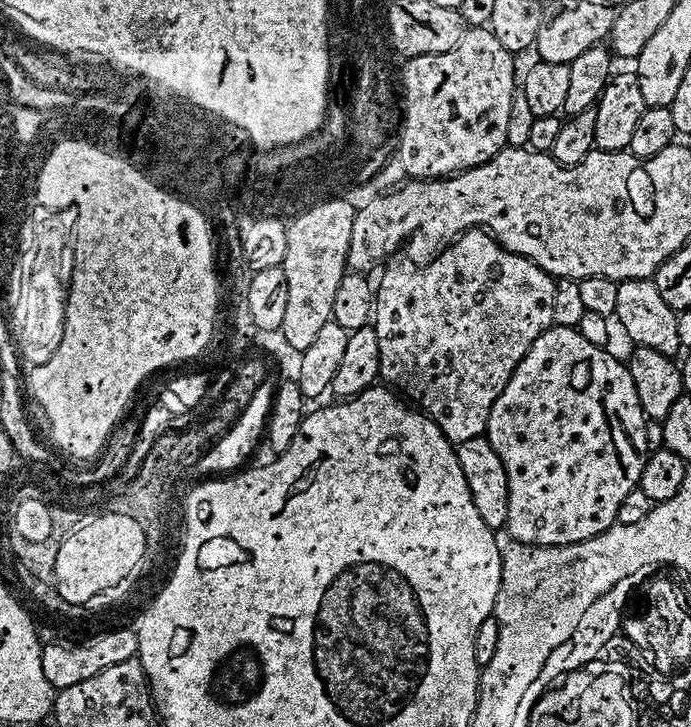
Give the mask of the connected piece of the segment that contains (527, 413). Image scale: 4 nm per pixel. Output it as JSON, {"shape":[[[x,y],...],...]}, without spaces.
{"shape":[[[555,326],[547,328],[530,346],[530,350],[522,358],[522,362],[518,362],[510,382],[506,382],[502,394],[498,394],[498,398],[490,410],[486,438],[490,442],[490,446],[494,446],[498,458],[502,458],[502,466],[506,470],[506,478],[508,479],[510,506],[508,507],[506,532],[519,544],[557,548],[563,544],[577,544],[583,540],[594,538],[616,523],[618,506],[622,506],[626,494],[630,494],[630,490],[634,490],[639,485],[642,466],[649,455],[646,446],[646,417],[640,411],[638,390],[634,390],[634,378],[630,378],[627,363],[623,359],[615,360],[610,353],[604,351],[608,350],[605,350],[601,345],[590,342],[576,328],[558,328]]]}

